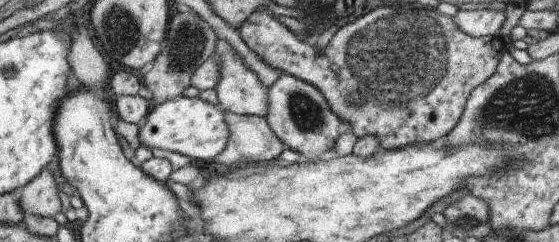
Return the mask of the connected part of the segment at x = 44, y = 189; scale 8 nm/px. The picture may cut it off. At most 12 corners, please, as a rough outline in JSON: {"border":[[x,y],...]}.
{"border":[[42,169],[16,192],[22,214],[54,216],[56,184]]}

